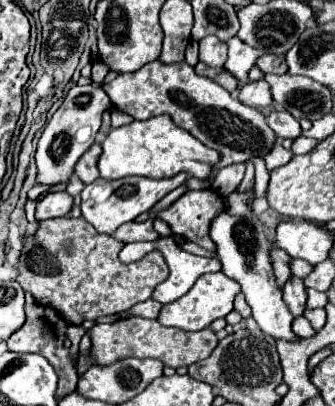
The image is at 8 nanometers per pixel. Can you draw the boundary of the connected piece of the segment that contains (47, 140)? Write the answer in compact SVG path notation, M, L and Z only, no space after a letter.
M75 85L67 93L63 105L53 113L45 125L37 143L37 183L39 185L59 185L67 183L73 175L73 167L79 157L93 145L95 135L101 127L103 113L113 107L109 95L99 85Z

